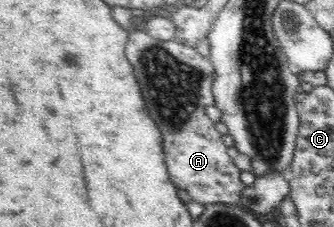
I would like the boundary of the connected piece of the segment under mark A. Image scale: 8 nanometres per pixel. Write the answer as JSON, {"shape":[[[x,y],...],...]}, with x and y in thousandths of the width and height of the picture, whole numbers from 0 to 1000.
{"shape":[[[398,132],[380,159],[377,256],[404,300],[440,485],[482,564],[494,731],[518,811],[602,899],[716,899],[737,828],[716,789],[722,744],[692,709],[665,590],[614,489],[620,467],[644,463],[644,313],[629,256],[608,256],[590,216],[527,172],[494,185],[410,141]]]}

